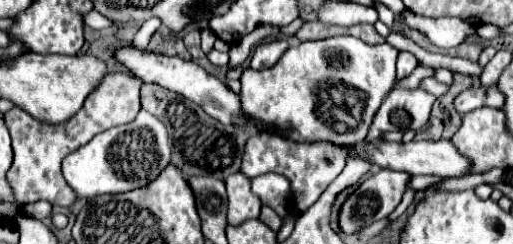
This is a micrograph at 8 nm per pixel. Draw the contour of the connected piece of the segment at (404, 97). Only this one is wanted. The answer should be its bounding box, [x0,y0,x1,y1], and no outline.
[371,89,435,133]

